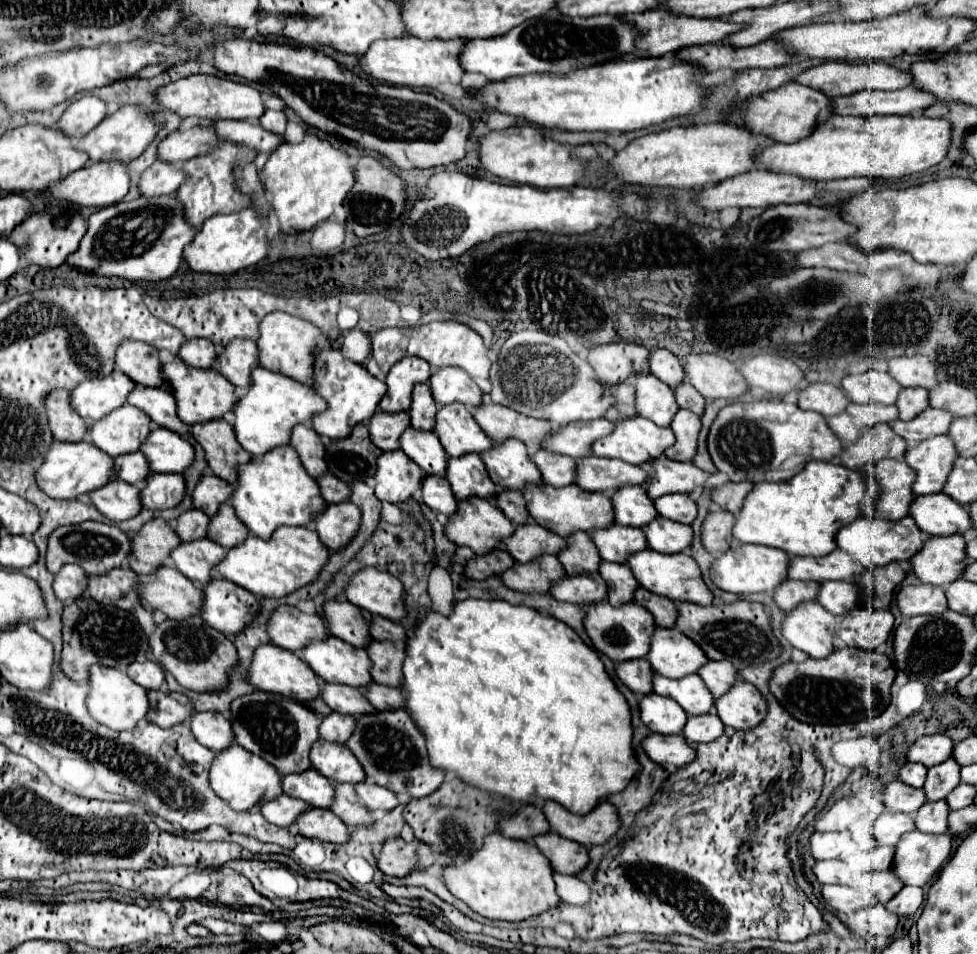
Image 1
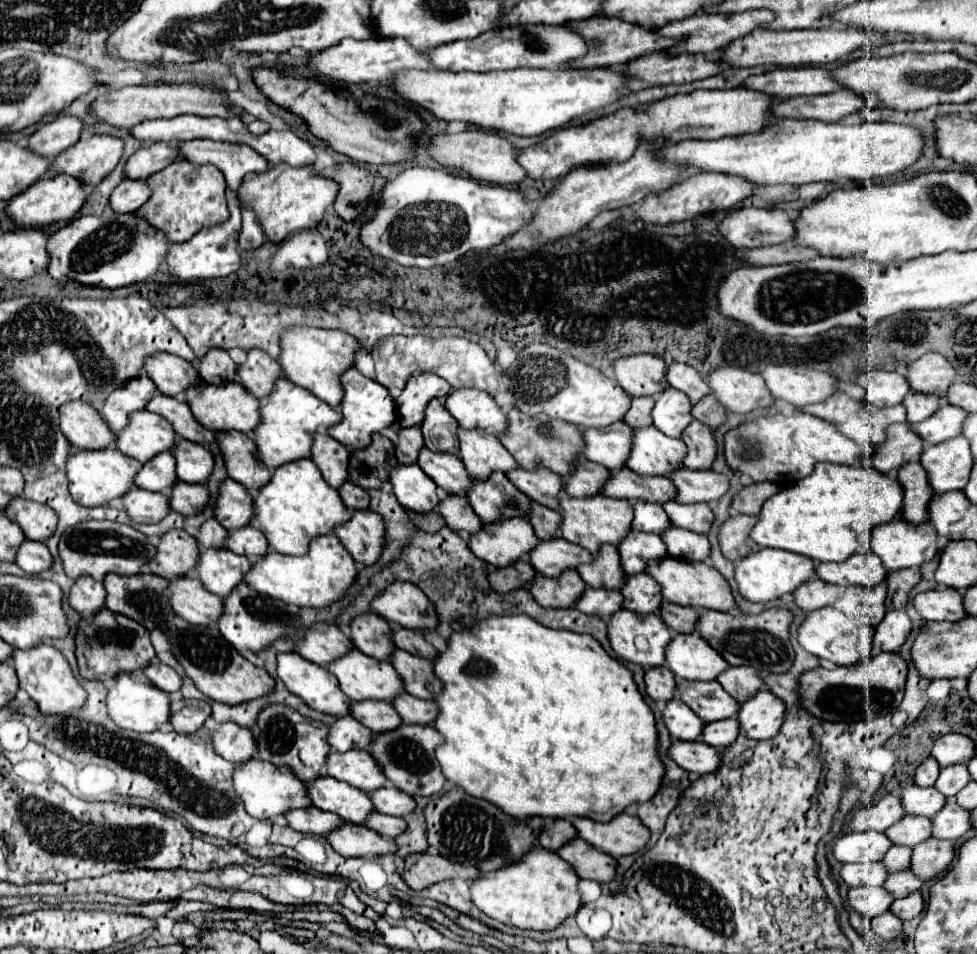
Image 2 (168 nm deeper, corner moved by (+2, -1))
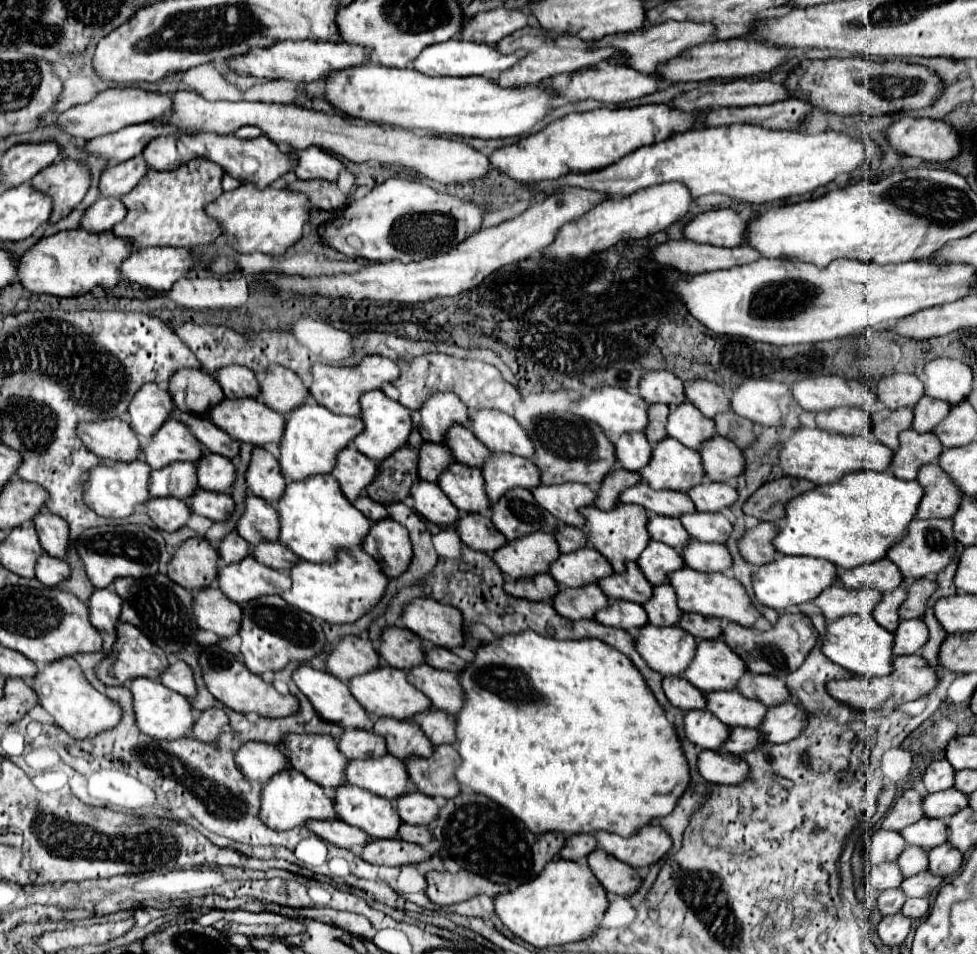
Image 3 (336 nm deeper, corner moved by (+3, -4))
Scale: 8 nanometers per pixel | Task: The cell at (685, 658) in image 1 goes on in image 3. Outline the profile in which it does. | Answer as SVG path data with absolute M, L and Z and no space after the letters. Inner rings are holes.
M717 638L699 642L697 654L683 676L701 692L719 692L737 688L739 678L745 674L745 662Z

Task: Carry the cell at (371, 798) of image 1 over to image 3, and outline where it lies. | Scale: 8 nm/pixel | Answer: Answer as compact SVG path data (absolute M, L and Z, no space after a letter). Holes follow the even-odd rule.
M411 792L397 798L397 812L403 822L417 826L431 826L439 816L439 806L431 796L421 792Z

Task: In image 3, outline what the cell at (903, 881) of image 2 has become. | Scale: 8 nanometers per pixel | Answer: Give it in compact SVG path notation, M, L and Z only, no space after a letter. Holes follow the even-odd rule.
M927 870L927 872L921 872L921 874L905 878L905 882L901 884L901 890L905 890L905 894L909 898L923 898L923 896L929 896L931 890L935 890L937 886L941 886L941 882L943 882L941 876L931 874Z

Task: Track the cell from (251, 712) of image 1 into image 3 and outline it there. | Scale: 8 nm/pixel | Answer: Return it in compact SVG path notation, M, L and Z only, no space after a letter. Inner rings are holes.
M289 736L285 746L287 756L289 756L289 764L291 768L299 770L301 774L305 774L309 780L317 782L319 786L327 788L327 790L335 790L339 786L345 784L345 768L349 764L349 758L345 758L339 750L333 738L329 736Z

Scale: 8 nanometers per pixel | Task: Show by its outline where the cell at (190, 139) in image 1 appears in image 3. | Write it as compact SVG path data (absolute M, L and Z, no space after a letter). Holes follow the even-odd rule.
M141 156L125 160L121 164L111 164L103 170L99 178L99 190L101 196L123 196L141 180L141 176L147 172L147 164Z

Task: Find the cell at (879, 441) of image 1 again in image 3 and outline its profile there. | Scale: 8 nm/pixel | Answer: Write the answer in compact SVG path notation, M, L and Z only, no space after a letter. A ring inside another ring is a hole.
M909 428L901 434L899 442L901 446L893 456L891 472L901 480L915 480L919 468L935 462L943 452L943 446L933 432L919 434Z

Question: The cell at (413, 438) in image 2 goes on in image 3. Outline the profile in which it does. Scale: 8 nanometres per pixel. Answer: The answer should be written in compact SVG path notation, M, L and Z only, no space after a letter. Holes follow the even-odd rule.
M425 442L419 450L419 476L427 482L439 482L441 472L445 472L451 464L455 464L449 448L433 442Z

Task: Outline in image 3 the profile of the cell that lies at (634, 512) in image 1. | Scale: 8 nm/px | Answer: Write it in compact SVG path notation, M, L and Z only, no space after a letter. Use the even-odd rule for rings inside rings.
M651 516L647 530L651 534L651 540L663 542L667 546L673 546L677 550L683 550L683 546L687 546L689 542L689 534L685 532L685 528L681 526L679 518L669 518L669 516Z

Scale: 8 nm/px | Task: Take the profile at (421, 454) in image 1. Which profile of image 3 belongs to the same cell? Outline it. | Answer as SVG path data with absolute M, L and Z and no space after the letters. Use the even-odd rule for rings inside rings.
M453 464L443 472L439 486L465 514L485 514L491 508L491 500L485 492L483 474L479 468Z

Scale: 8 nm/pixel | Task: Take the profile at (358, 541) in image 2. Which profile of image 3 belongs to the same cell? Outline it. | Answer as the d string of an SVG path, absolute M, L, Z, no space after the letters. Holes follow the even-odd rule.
M391 518L371 526L371 532L363 542L363 550L383 562L381 568L389 578L399 578L413 558L407 530Z

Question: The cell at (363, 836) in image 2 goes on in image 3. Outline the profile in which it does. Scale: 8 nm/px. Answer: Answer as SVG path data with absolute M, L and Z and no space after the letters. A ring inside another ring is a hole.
M399 838L391 840L373 840L365 850L361 850L361 858L369 864L379 866L405 866L405 864L417 864L431 860L431 852L427 848L421 848L417 844L409 844Z

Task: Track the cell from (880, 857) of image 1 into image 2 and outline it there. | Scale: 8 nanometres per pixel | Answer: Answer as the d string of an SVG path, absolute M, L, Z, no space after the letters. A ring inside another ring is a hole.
M892 845L890 851L884 855L882 863L888 869L888 873L896 873L896 871L908 869L908 863L910 863L910 847Z

